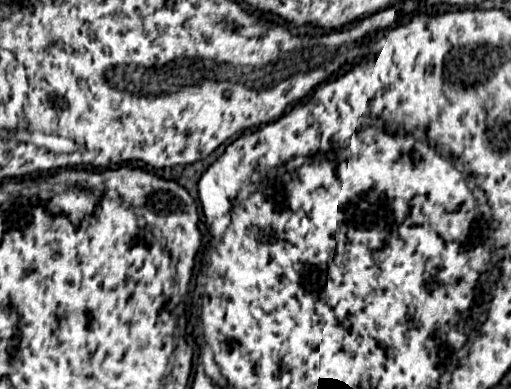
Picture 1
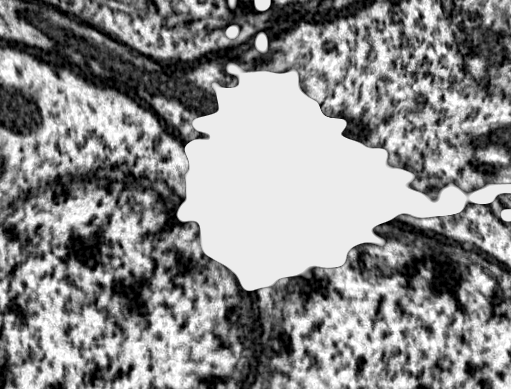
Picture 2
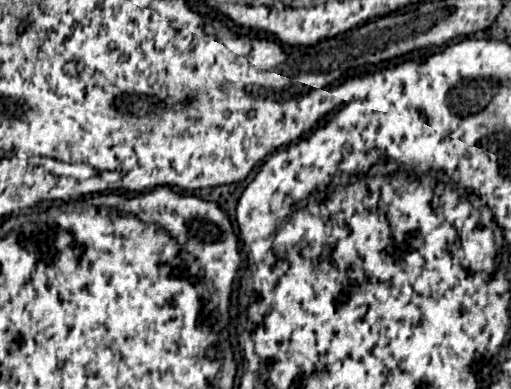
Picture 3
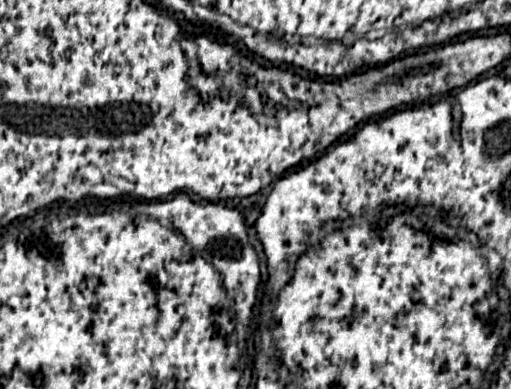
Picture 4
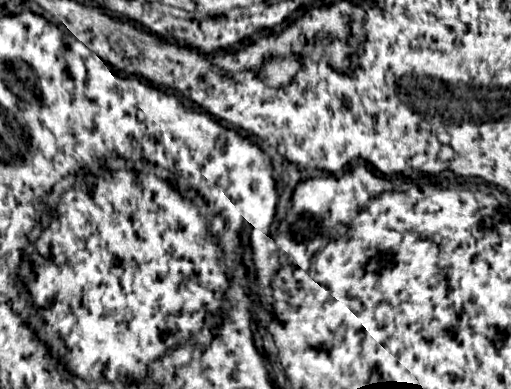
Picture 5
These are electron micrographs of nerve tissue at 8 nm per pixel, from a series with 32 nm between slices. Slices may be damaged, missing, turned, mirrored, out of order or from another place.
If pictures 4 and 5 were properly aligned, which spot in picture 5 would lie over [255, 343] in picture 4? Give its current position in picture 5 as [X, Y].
[255, 299]

